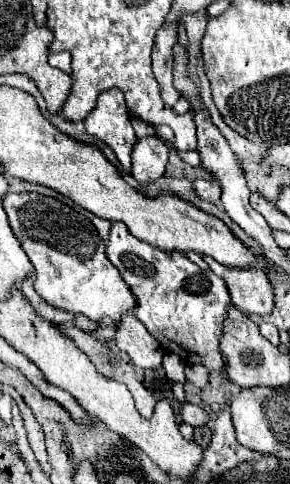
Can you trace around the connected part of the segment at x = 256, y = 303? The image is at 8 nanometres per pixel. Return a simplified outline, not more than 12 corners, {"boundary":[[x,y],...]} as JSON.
{"boundary":[[202,256],[244,314],[270,314],[274,290],[258,268]]}

